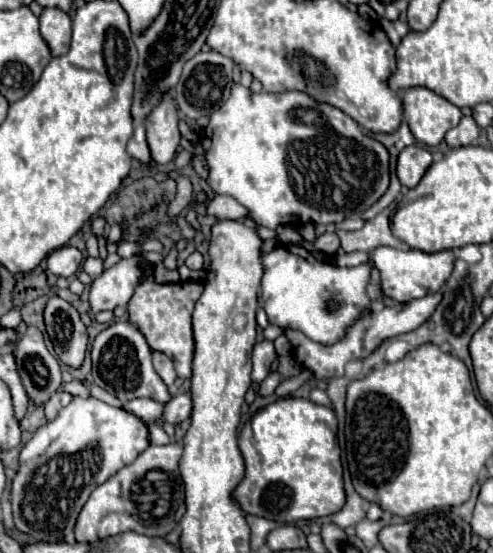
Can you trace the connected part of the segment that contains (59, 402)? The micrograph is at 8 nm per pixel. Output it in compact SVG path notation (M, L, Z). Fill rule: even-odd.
M56 392L56 394L46 402L46 406L44 406L46 420L54 420L54 416L58 416L58 412L70 402L70 398L74 398L74 396L70 396L70 394L66 394L66 392Z

